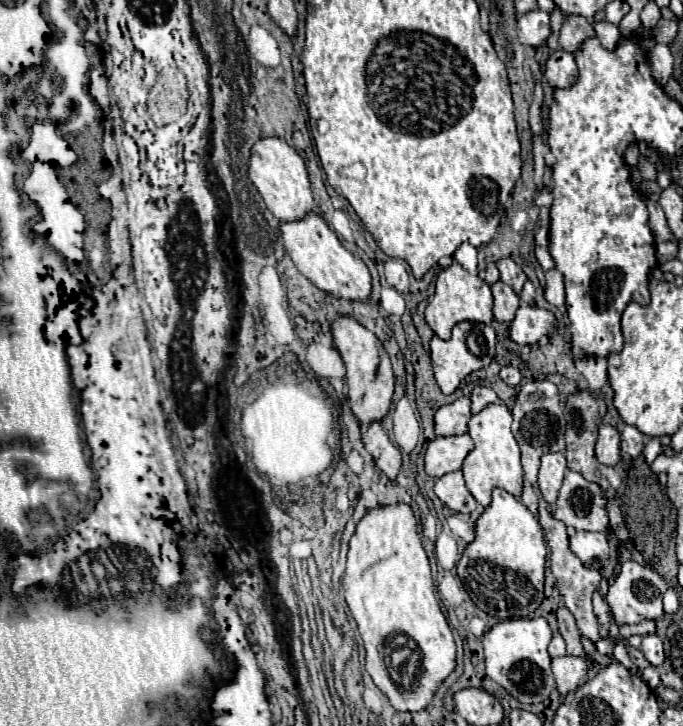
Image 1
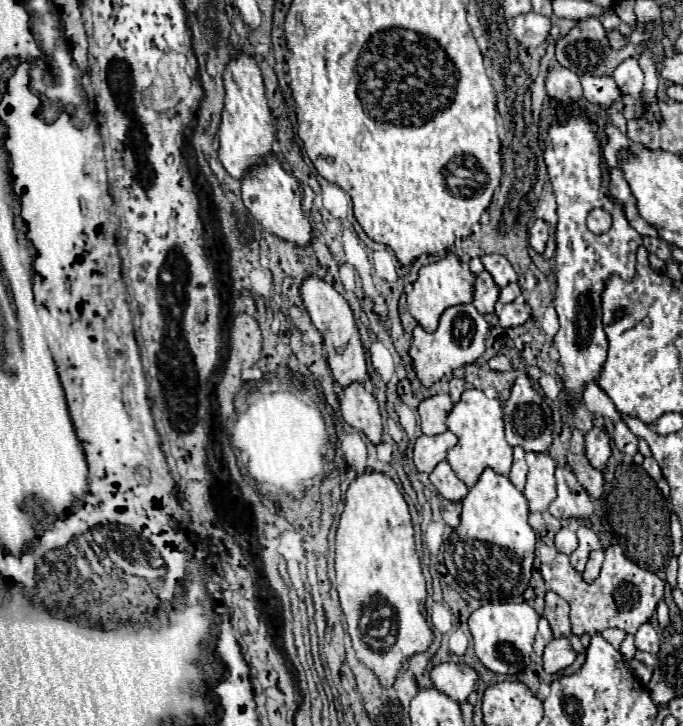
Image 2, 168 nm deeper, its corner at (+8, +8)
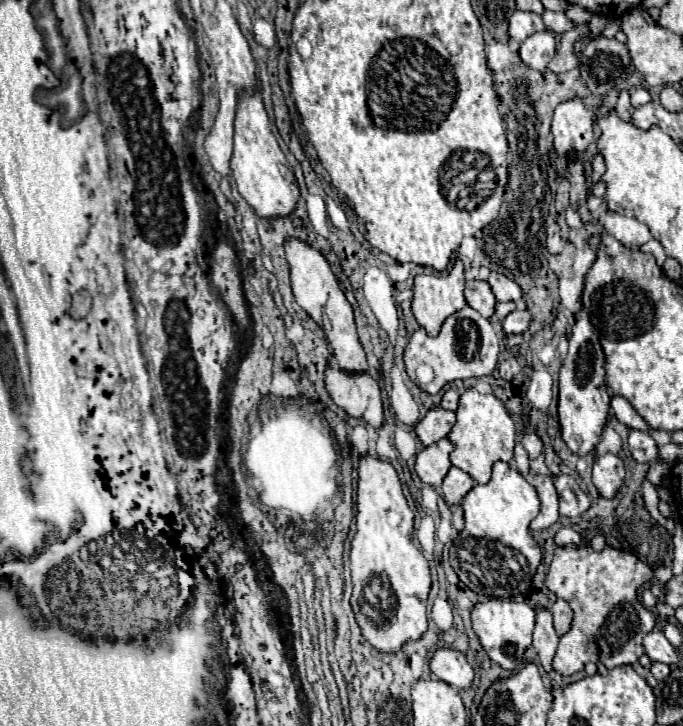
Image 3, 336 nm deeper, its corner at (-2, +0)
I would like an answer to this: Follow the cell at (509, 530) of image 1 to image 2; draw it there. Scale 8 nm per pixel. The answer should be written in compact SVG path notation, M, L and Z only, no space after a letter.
M486 468L462 498L460 524L444 542L444 564L454 580L482 602L508 602L520 596L530 582L536 534L528 526L526 496L508 476Z

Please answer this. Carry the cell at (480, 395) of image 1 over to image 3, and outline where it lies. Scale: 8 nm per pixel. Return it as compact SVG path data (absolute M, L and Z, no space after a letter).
M450 388L450 390L444 394L440 406L446 408L446 410L456 410L456 408L458 408L458 400L460 400L460 394L456 392L456 388Z

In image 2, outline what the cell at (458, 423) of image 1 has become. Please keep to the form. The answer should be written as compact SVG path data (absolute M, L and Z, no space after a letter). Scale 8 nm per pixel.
M436 394L420 402L420 430L426 436L436 436L446 432L446 416L452 410L452 400L448 394Z

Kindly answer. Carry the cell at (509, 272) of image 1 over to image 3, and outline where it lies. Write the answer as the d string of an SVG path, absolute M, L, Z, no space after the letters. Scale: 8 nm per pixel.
M492 272L488 278L488 284L492 286L492 292L498 302L508 302L508 300L518 302L522 298L522 288L512 278L500 272Z

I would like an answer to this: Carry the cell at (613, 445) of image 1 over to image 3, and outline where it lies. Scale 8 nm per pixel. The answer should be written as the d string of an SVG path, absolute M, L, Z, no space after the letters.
M602 454L594 460L592 482L604 498L612 498L624 482L624 462L616 454Z

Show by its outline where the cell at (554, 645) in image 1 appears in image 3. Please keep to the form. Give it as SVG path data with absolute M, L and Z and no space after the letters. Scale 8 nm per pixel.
M548 610L536 612L536 628L534 628L534 650L540 658L540 664L544 666L546 672L553 670L552 660L556 646L558 646L558 634L552 626L552 614Z

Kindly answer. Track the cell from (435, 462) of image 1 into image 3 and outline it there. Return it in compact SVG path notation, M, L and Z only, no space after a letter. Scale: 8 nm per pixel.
M444 438L432 446L426 446L418 456L416 456L416 474L420 476L420 480L424 484L430 484L432 488L440 488L444 476L448 474L448 470L452 468L450 464L450 452L456 446Z

